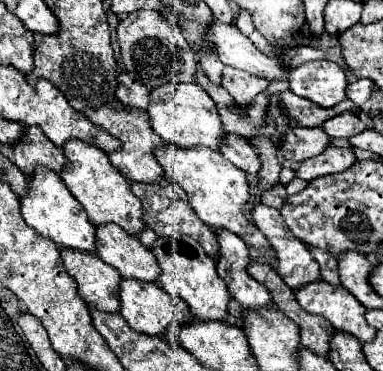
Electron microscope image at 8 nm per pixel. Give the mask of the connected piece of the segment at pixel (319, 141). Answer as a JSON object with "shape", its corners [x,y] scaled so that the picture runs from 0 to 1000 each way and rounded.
{"shape":[[[781,345],[760,350],[760,361],[739,367],[734,399],[744,426],[791,437],[802,426],[817,426],[838,415],[859,394],[859,367],[843,345]]]}

